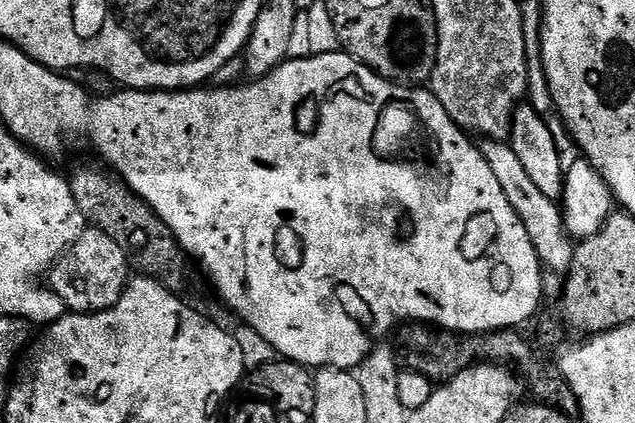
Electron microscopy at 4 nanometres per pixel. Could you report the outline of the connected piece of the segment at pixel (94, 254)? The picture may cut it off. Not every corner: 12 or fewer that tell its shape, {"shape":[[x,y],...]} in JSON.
{"shape":[[81,231],[46,273],[69,313],[105,312],[130,279],[128,255]]}

